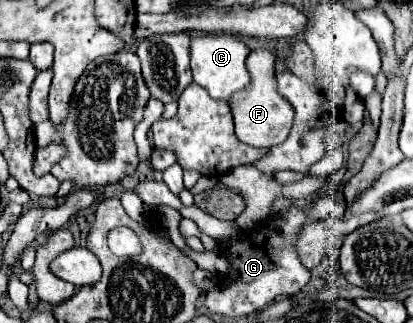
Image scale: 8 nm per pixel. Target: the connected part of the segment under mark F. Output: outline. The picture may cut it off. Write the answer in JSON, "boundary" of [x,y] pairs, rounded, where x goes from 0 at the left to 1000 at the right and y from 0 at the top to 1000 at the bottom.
{"boundary":[[[622,149],[598,173],[598,217],[608,229],[608,260],[574,291],[559,297],[554,328],[569,378],[569,415],[584,440],[617,452],[617,458],[656,458],[680,446],[705,402],[714,341],[709,328],[671,285],[671,248],[666,248],[666,173],[642,155]]]}

